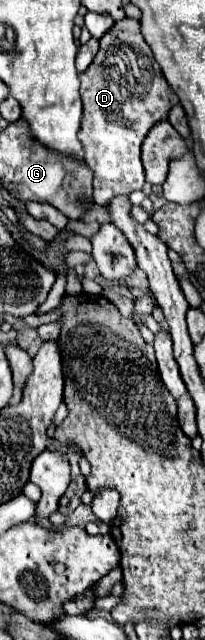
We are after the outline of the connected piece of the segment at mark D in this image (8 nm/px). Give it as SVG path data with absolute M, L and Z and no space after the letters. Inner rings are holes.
M130 18L114 24L114 28L100 40L100 52L90 68L80 74L80 82L84 116L78 138L84 144L86 164L94 172L94 202L106 206L112 196L142 190L142 140L156 122L168 118L168 112L178 102L178 96L154 60L140 32L140 22ZM136 92L146 94L136 96Z

